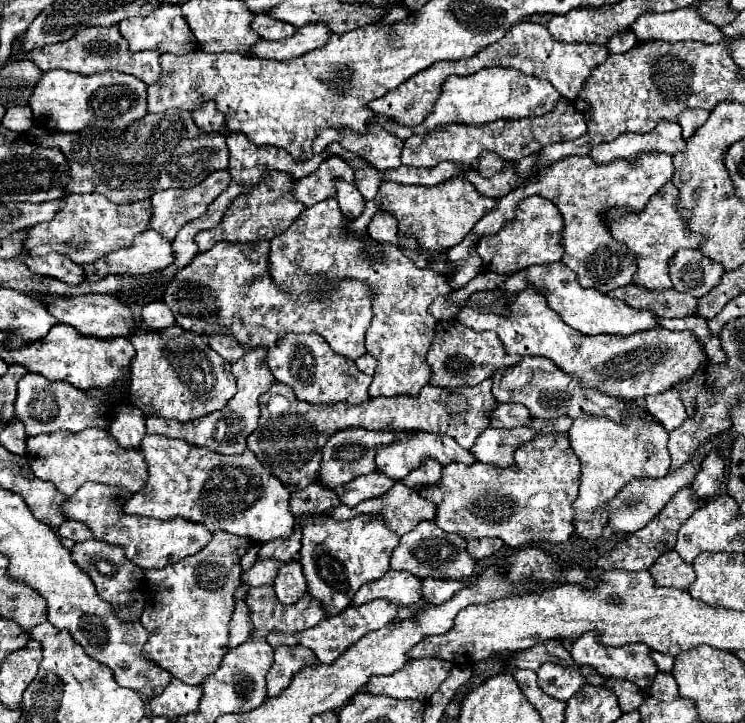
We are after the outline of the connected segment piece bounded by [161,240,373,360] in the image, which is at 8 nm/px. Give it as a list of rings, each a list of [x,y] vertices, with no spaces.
[[[261,240],[255,244],[229,244],[219,242],[211,250],[197,254],[189,266],[179,270],[173,278],[173,282],[167,286],[161,300],[171,308],[175,322],[195,334],[229,334],[233,336],[245,352],[253,348],[269,350],[273,348],[279,338],[283,338],[289,332],[301,334],[301,332],[315,332],[325,338],[325,342],[335,350],[339,356],[357,360],[365,354],[365,332],[371,324],[373,312],[371,312],[371,290],[367,284],[357,280],[343,280],[339,288],[333,292],[327,292],[327,296],[299,296],[297,302],[291,300],[289,294],[279,292],[273,284],[269,272],[267,272],[267,254],[269,254],[269,240]]]

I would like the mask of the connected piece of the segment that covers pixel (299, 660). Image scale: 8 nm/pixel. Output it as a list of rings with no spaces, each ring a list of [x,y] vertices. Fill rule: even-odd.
[[[303,646],[277,648],[273,666],[267,672],[267,696],[277,696],[279,692],[283,692],[291,684],[293,672],[303,668],[307,662],[319,664],[317,656],[309,648],[303,648]]]

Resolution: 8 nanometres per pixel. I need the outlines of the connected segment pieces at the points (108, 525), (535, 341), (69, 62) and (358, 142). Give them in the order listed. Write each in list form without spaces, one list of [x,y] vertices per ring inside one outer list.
[[[87,482],[61,506],[61,510],[67,518],[87,524],[97,540],[121,546],[125,550],[125,556],[145,570],[163,568],[167,564],[187,558],[191,554],[197,554],[211,540],[211,532],[205,528],[205,524],[195,524],[195,522],[189,522],[183,518],[155,520],[155,518],[127,516],[121,512],[123,500],[125,500],[125,492],[121,488]]]
[[[531,288],[509,296],[509,318],[479,312],[465,306],[457,320],[477,332],[493,330],[499,334],[505,350],[519,356],[545,356],[553,360],[563,372],[581,380],[585,388],[597,388],[609,396],[643,400],[649,394],[671,390],[679,380],[689,378],[707,358],[703,344],[693,332],[671,332],[665,328],[651,328],[631,336],[583,336],[571,326],[563,324],[539,292]]]
[[[83,28],[79,30],[71,40],[67,42],[59,42],[35,52],[23,52],[21,50],[21,38],[17,38],[13,42],[11,48],[11,60],[31,60],[39,66],[39,70],[69,70],[69,72],[77,72],[77,74],[95,74],[95,72],[103,72],[103,70],[119,70],[125,74],[133,74],[135,78],[143,80],[145,84],[157,84],[159,82],[159,74],[161,74],[161,66],[159,66],[159,52],[153,50],[145,50],[145,52],[129,52],[127,42],[119,36],[117,28]]]
[[[369,122],[367,132],[351,132],[349,128],[341,128],[335,132],[321,132],[315,138],[313,152],[321,154],[331,142],[339,142],[345,150],[351,150],[359,154],[361,158],[367,158],[375,168],[389,170],[401,166],[401,150],[403,140],[397,136],[391,136],[385,128],[379,128],[379,124]]]

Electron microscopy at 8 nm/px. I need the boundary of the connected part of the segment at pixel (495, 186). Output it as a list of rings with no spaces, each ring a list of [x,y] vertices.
[[[507,162],[507,166],[503,168],[503,172],[495,174],[493,178],[483,178],[477,170],[465,172],[463,176],[465,176],[481,194],[491,196],[491,198],[501,198],[501,196],[505,196],[507,192],[511,192],[511,190],[515,190],[517,186],[521,186],[521,182],[519,182],[517,176],[515,176],[513,162]]]

